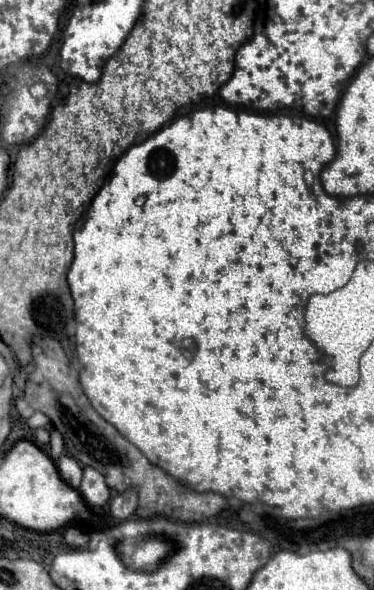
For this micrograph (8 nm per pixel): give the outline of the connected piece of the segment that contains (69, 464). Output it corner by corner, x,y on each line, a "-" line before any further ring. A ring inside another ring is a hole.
62,456
58,462
56,462
58,470
60,470
60,476
64,482
68,482
72,488
78,488
80,486
80,480
82,480
82,466
70,458
70,456

